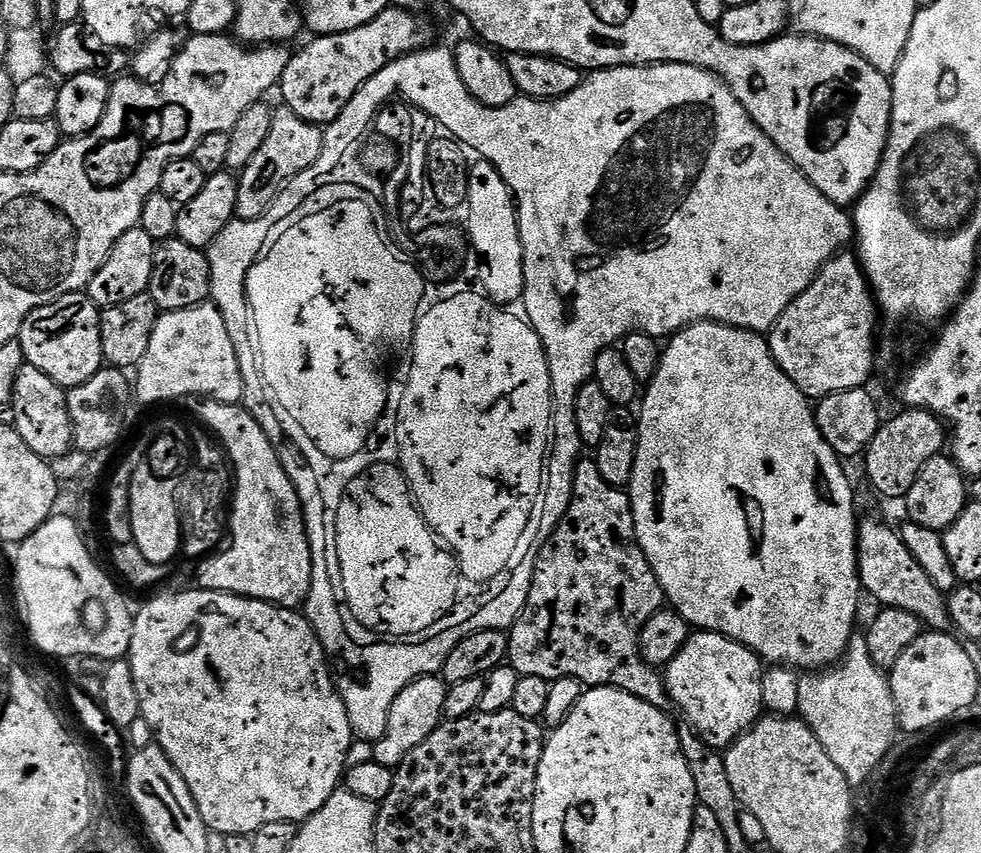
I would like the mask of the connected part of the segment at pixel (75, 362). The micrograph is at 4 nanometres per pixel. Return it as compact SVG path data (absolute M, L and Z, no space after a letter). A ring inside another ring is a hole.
M71 292L53 304L34 310L22 322L18 337L27 367L42 370L46 378L54 378L65 390L82 386L98 370L105 367L100 329L101 309L84 292Z

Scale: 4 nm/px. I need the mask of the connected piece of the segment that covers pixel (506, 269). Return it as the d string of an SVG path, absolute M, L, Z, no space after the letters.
M477 163L477 176L470 170L464 172L466 188L464 196L458 202L460 214L470 220L468 238L476 242L474 258L474 276L481 282L474 282L474 289L479 289L486 298L498 300L502 307L512 310L521 303L524 295L524 255L520 241L520 227L516 217L516 202L512 191L498 174L493 164Z

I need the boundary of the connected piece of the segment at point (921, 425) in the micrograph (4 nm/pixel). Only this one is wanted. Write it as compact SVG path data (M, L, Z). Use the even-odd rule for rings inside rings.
M921 408L900 410L893 420L885 419L874 438L868 444L868 451L863 453L864 468L868 471L868 480L876 492L881 492L888 500L903 501L910 486L918 478L922 466L930 458L941 455L946 448L946 426L933 412Z

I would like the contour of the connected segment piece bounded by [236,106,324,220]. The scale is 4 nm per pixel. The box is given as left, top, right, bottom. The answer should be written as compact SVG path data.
M283 106L277 107L272 114L272 125L270 126L270 134L266 134L266 142L262 142L258 154L254 154L254 158L250 158L248 165L239 173L240 185L238 186L236 219L253 220L262 214L266 214L266 210L278 198L280 191L294 178L298 178L298 174L310 170L310 166L314 166L314 162L318 162L323 145L324 128L321 125L311 124L302 118L298 118L298 114L294 114L294 110Z

